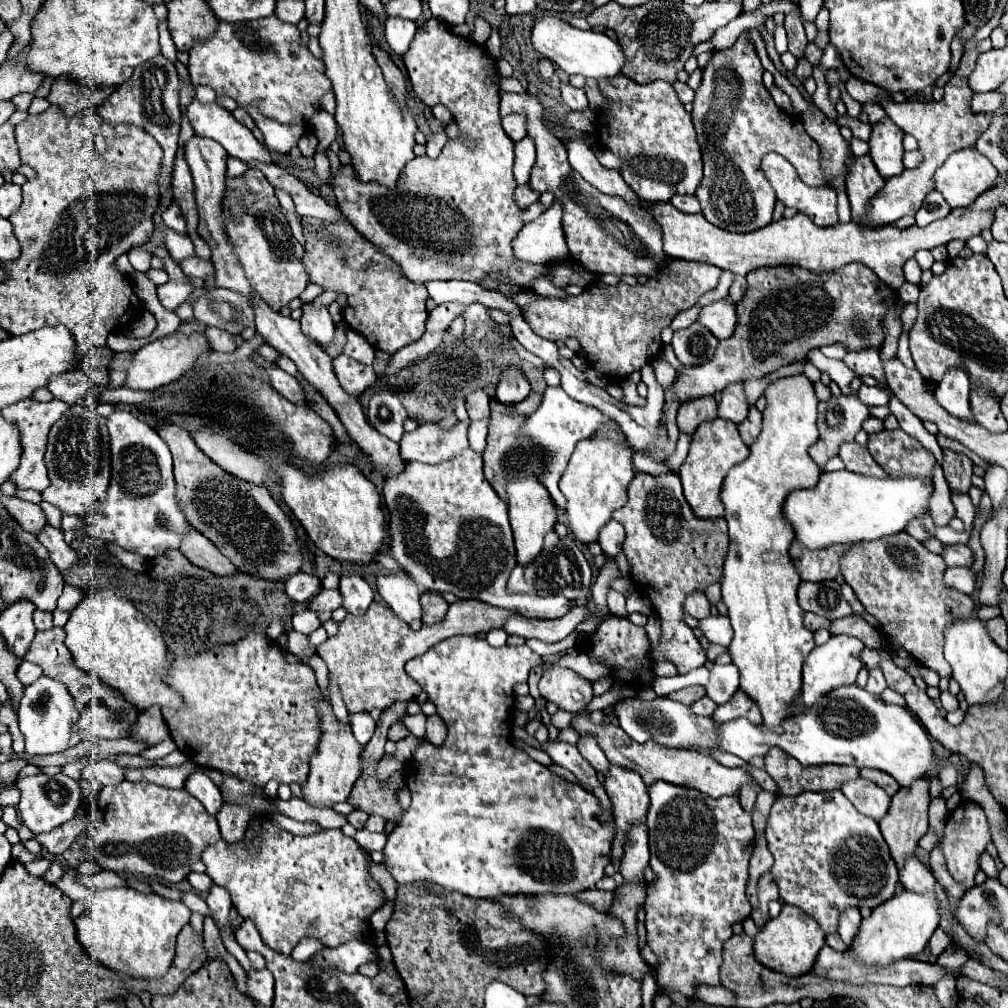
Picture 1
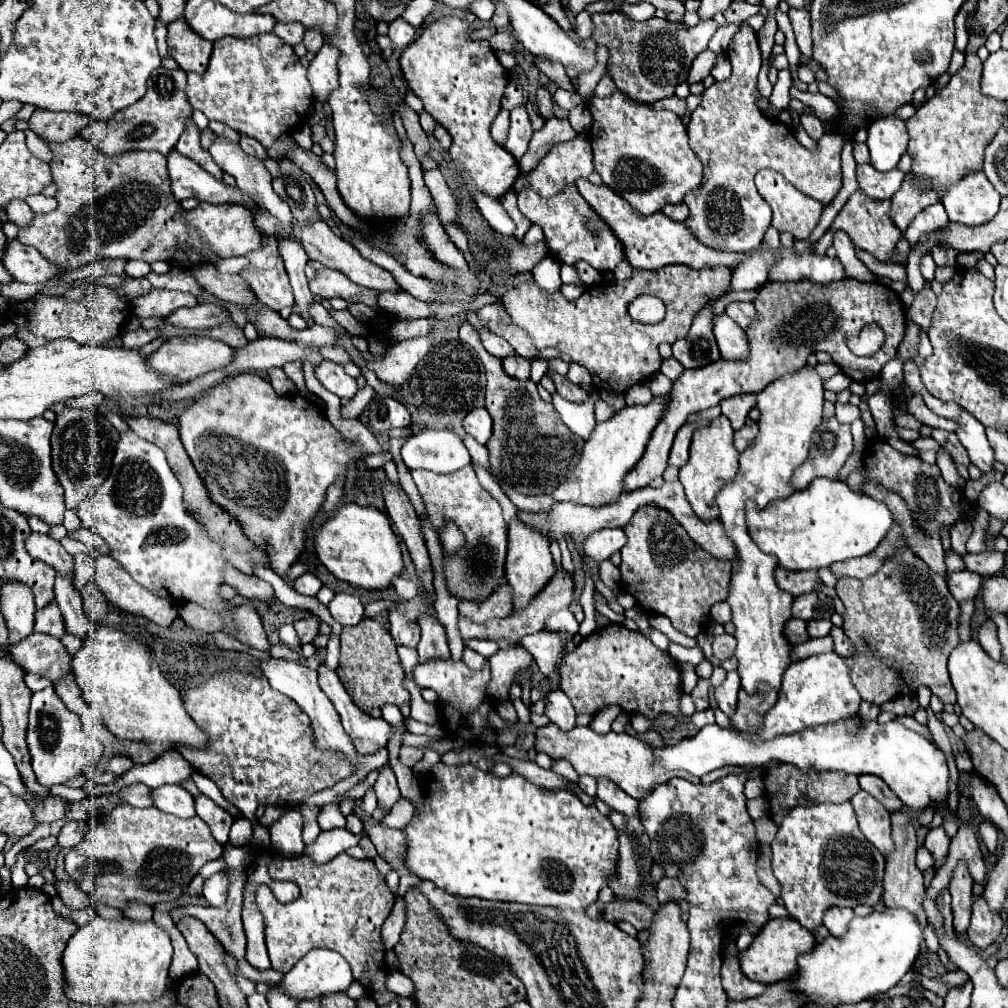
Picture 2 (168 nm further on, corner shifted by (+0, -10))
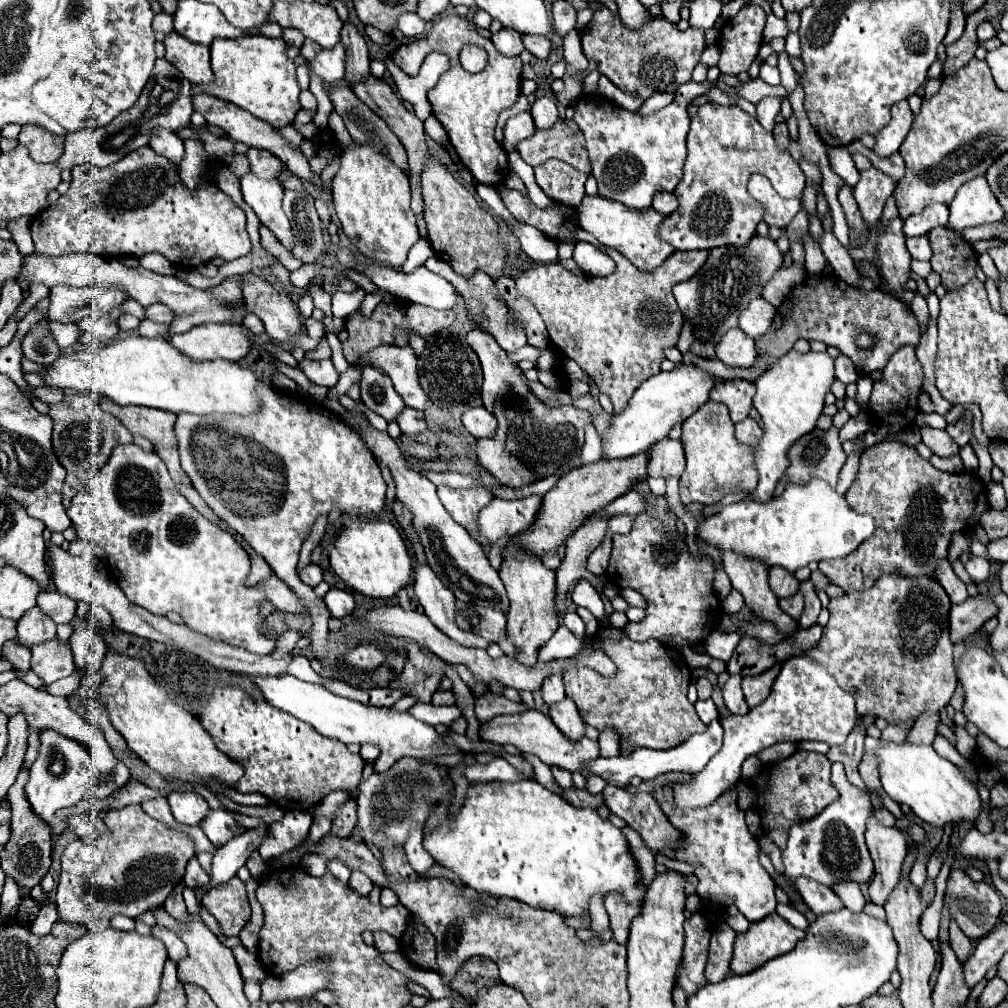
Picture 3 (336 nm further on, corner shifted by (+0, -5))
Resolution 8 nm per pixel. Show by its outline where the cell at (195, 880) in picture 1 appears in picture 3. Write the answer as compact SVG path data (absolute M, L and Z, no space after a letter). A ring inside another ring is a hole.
M194 856L194 860L190 860L190 864L186 866L186 876L184 876L184 882L186 882L186 886L190 886L190 888L196 888L196 886L206 886L206 884L210 882L208 874L202 870L200 862L196 860L196 856Z

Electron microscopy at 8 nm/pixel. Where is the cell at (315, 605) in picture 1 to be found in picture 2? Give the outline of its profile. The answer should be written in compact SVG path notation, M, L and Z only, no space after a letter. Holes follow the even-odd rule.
M308 615L306 619L300 619L294 623L302 643L310 643L314 641L314 637L318 635L318 629L320 629L320 619L316 615Z

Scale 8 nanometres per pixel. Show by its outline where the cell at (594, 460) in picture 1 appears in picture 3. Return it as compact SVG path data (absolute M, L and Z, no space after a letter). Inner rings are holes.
M682 364L670 372L660 372L648 378L634 392L626 410L612 416L612 428L602 436L602 448L604 448L602 458L612 460L612 458L634 456L638 452L646 452L652 444L660 442L662 438L668 438L668 432L676 424L684 422L708 400L708 392L712 390L714 384L716 384L714 374L704 372L694 364Z

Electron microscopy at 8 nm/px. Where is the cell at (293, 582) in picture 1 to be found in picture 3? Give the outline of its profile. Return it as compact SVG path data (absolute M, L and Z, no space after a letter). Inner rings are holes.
M308 564L302 572L300 572L300 578L302 578L302 582L304 584L308 584L308 586L318 586L320 582L322 582L322 570L320 570L320 566L318 564Z

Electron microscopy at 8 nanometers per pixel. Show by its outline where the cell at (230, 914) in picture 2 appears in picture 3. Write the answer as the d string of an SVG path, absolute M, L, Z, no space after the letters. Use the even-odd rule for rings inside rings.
M236 946L234 956L238 960L240 966L240 973L244 980L256 980L256 982L264 982L264 978L268 976L266 968L262 968L260 958L256 954L248 954L244 946Z

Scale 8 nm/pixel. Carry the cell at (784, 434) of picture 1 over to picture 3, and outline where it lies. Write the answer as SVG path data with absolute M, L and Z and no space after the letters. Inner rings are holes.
M796 350L786 352L780 356L774 364L768 366L768 370L756 380L756 396L754 396L754 408L760 412L764 422L764 436L760 438L756 446L756 470L760 474L758 488L752 492L754 500L764 502L764 498L772 498L772 492L782 478L788 458L788 448L814 430L818 416L824 408L824 396L830 390L834 382L834 360L824 354L800 354Z

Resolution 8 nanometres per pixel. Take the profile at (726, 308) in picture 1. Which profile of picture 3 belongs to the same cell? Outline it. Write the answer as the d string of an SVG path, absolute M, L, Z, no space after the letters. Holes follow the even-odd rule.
M740 328L728 330L716 346L716 356L726 366L750 368L756 362L756 344Z

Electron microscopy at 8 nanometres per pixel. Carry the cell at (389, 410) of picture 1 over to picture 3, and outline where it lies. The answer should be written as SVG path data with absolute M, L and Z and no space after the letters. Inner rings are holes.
M364 366L360 386L362 386L362 402L372 412L384 416L388 422L394 420L398 412L404 408L404 402L400 394L394 390L386 372L372 366Z

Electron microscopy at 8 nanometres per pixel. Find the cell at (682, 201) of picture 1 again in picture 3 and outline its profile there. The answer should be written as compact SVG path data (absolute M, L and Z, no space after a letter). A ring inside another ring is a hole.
M658 192L652 200L652 208L664 216L670 216L678 208L678 200L672 192L662 192L662 194Z

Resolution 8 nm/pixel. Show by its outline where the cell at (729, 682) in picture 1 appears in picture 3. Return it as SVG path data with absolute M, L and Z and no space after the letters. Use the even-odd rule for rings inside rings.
M730 676L728 682L726 682L724 688L722 688L724 704L726 704L726 708L728 708L732 714L746 714L746 712L748 712L748 704L746 704L746 700L744 700L740 682L742 682L742 676Z

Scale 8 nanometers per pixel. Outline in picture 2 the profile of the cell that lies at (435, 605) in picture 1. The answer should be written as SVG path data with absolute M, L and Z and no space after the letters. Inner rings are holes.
M422 613L418 617L418 625L422 629L422 639L418 643L420 661L428 661L434 657L440 657L440 659L450 657L450 647L448 647L444 625L434 615L428 615L428 613Z

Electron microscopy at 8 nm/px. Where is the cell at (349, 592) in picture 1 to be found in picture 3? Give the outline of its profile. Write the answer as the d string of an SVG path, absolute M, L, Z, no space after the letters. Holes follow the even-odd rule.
M330 588L328 594L324 596L324 602L326 602L326 606L334 618L344 618L350 612L354 612L354 608L356 608L352 594L344 592L340 588Z

